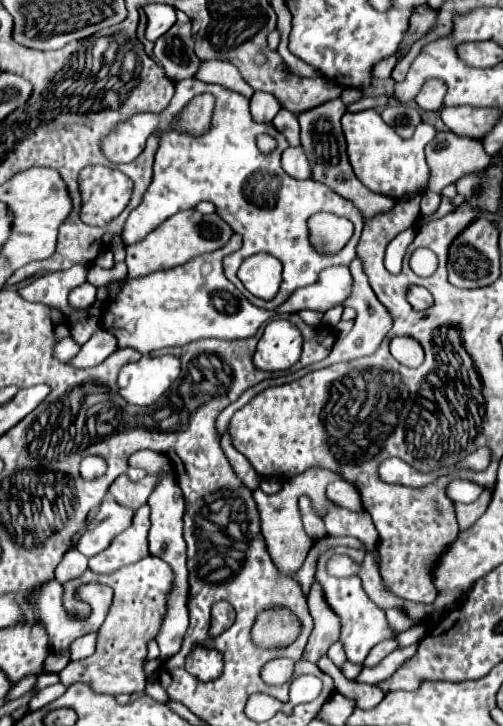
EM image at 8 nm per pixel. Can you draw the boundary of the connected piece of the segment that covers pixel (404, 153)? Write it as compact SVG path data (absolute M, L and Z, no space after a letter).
M376 110L346 112L342 116L342 128L348 142L348 158L358 180L374 192L402 198L410 192L424 192L428 182L428 164L424 158L424 146L436 135L437 131L428 123L422 122L410 139L400 138Z

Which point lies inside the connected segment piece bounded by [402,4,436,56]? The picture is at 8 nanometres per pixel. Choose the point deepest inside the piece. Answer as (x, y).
(422, 19)

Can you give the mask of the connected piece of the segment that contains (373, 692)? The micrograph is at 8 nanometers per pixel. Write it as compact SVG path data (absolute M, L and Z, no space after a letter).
M324 656L318 662L318 668L332 676L332 680L336 684L336 692L340 692L346 698L352 698L356 702L356 706L362 708L362 710L370 710L370 708L378 706L382 702L382 698L386 696L378 686L358 684L358 682L352 682L352 680L344 678L344 674L334 666L334 662L328 656Z

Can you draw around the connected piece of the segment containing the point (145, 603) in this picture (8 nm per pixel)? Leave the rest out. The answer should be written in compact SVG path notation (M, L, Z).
M146 556L144 560L120 568L114 574L94 574L86 570L82 576L74 580L88 580L108 584L114 590L112 608L102 624L98 634L96 652L90 658L70 662L58 676L64 686L72 686L74 682L88 682L96 692L102 694L134 694L144 692L146 674L144 660L148 654L148 642L156 638L160 632L160 622L164 620L164 610L168 604L168 590L172 590L172 568L156 558Z

